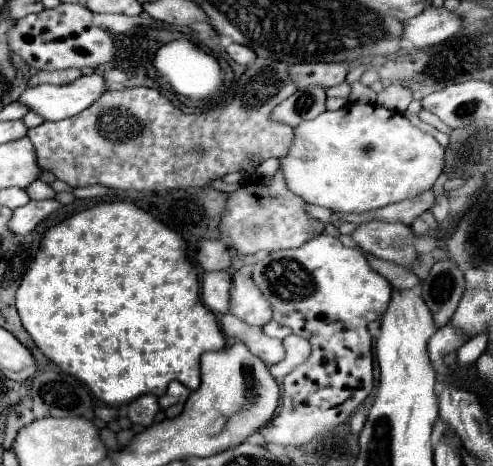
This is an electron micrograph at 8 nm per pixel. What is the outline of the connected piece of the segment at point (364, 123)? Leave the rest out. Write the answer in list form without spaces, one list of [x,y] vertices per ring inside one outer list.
[[[351,103],[351,105],[345,105],[339,111],[325,111],[319,117],[315,117],[313,121],[303,121],[299,127],[295,127],[295,143],[289,149],[287,157],[281,161],[281,171],[283,171],[285,179],[287,179],[287,187],[293,193],[297,193],[299,197],[303,197],[311,205],[319,205],[319,207],[331,209],[333,213],[367,213],[367,211],[385,207],[389,203],[399,203],[399,201],[405,201],[405,199],[413,199],[421,191],[431,189],[433,183],[437,181],[437,177],[443,171],[443,147],[437,143],[437,139],[433,135],[429,135],[429,133],[421,131],[419,127],[411,125],[405,119],[405,115],[399,113],[399,111],[393,111],[393,109],[387,109],[387,107],[381,107],[381,105],[357,105],[357,103]]]

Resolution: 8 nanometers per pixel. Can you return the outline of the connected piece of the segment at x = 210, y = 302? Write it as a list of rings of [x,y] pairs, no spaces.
[[[207,271],[207,273],[203,273],[201,297],[203,297],[203,303],[215,315],[227,313],[227,309],[229,309],[229,287],[231,287],[231,273],[229,271]]]

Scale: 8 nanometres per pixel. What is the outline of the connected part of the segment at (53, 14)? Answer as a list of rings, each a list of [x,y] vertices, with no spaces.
[[[59,3],[53,9],[27,15],[9,31],[11,51],[17,53],[31,69],[65,71],[65,69],[97,69],[115,61],[117,49],[107,29],[93,23],[93,13],[81,3]]]

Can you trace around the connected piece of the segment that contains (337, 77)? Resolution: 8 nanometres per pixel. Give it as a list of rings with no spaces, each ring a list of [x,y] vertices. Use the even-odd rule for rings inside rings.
[[[303,63],[291,67],[291,81],[295,81],[297,89],[305,87],[335,87],[345,81],[349,63]]]

